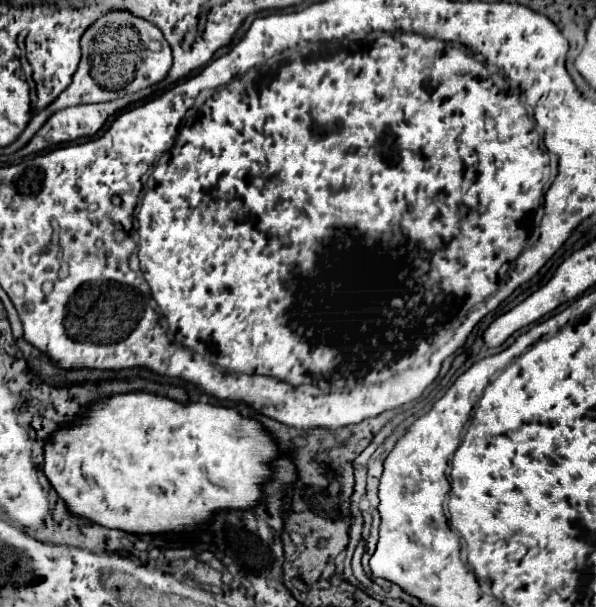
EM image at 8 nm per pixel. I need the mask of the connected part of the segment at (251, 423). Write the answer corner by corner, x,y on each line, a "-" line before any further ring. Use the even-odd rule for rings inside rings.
136,390
136,392
128,392
128,394
112,394
108,398
100,398
100,400
92,402
88,412
80,414
70,426
66,426
66,428
62,426
56,432
52,432
52,436
46,440
44,452
46,452
44,474
50,480
52,488
58,492
58,496
66,502
66,508
70,510
70,514
74,514
78,518
86,518
86,520
100,524
104,528
116,528
116,530
130,532
130,534
190,532
198,524
208,522
210,516
218,510
228,508
228,512
238,512
238,510
248,512
248,510
256,508
258,504
262,504
266,500
264,484
270,482
272,476
274,476
272,462
276,462
282,456
288,456
280,450
280,446
276,444
276,438
264,428
264,424
260,420
250,418
250,416
242,416
236,408
208,404
208,402
186,402
186,404
182,404
178,400
170,400
166,396
158,396
158,394
146,392
146,390

